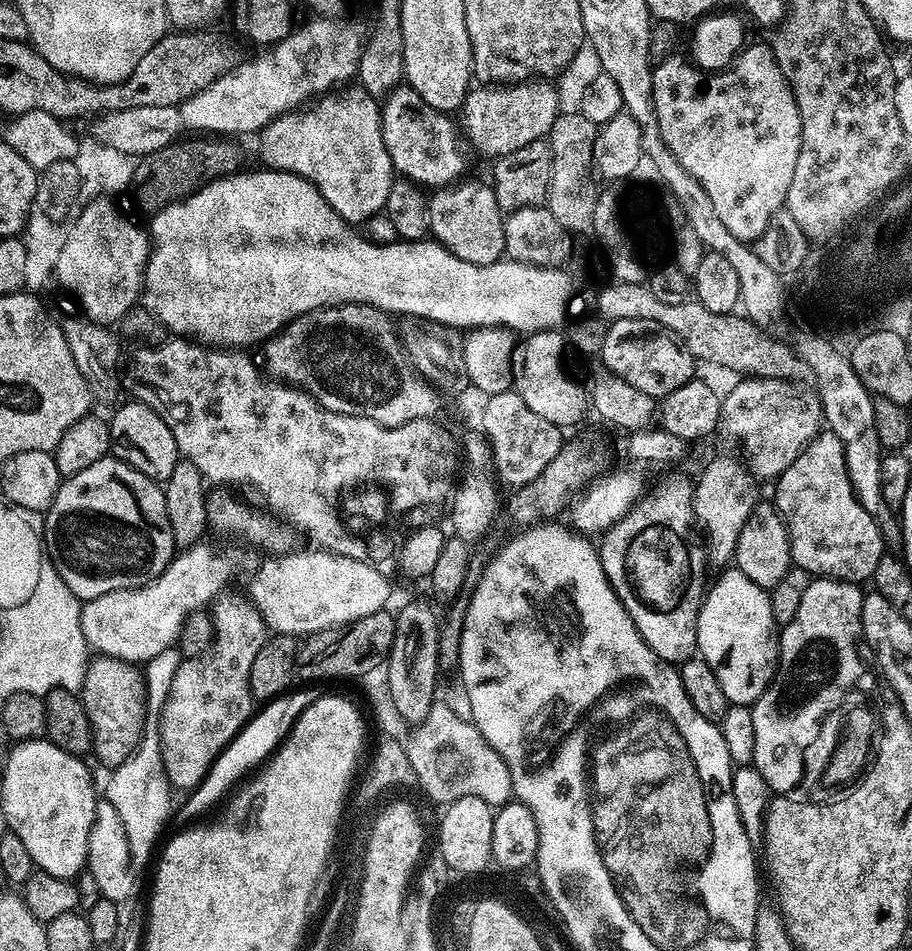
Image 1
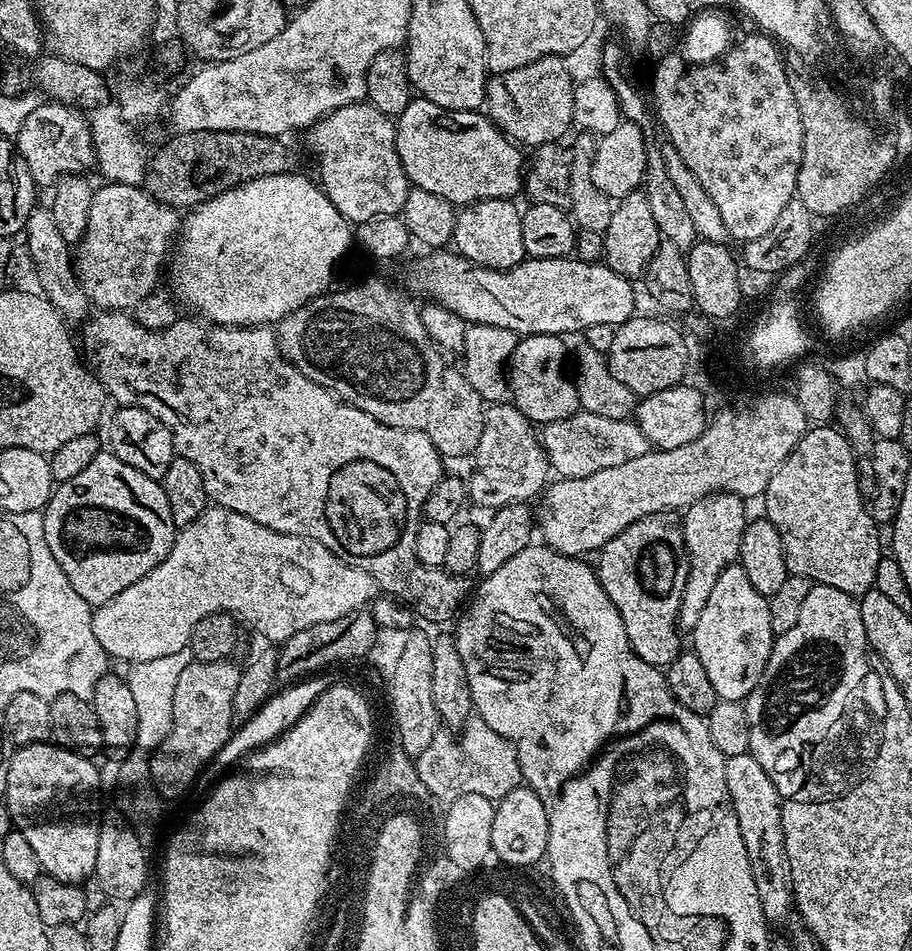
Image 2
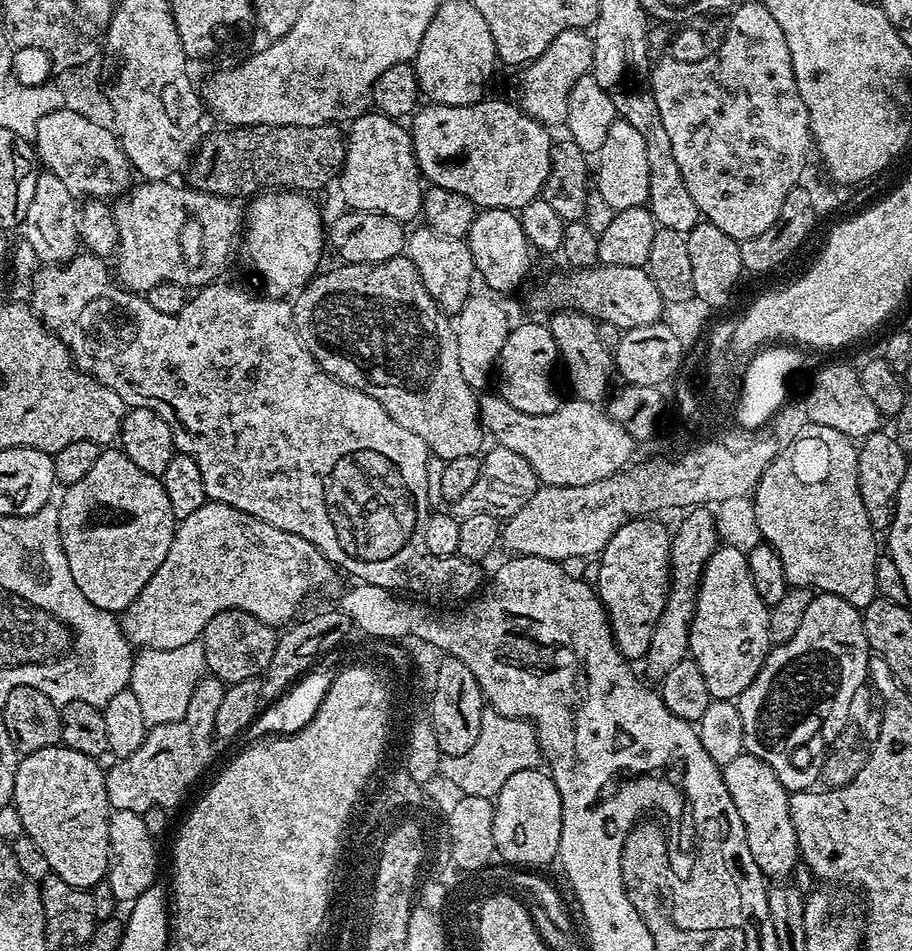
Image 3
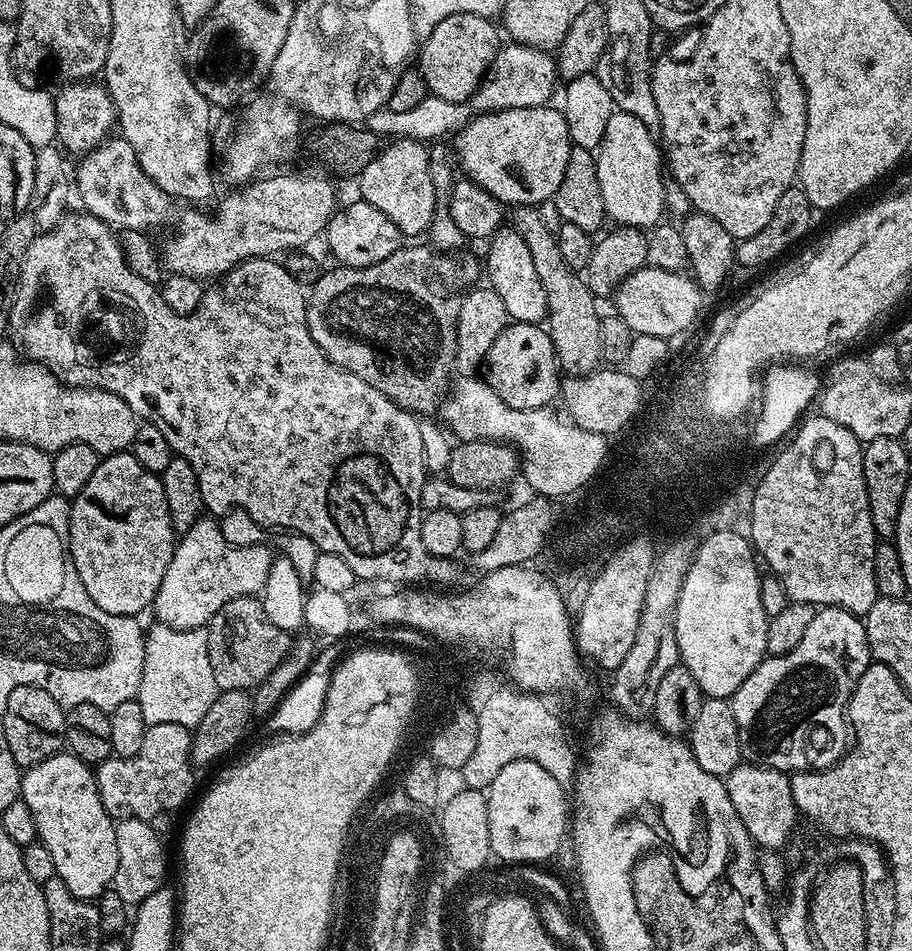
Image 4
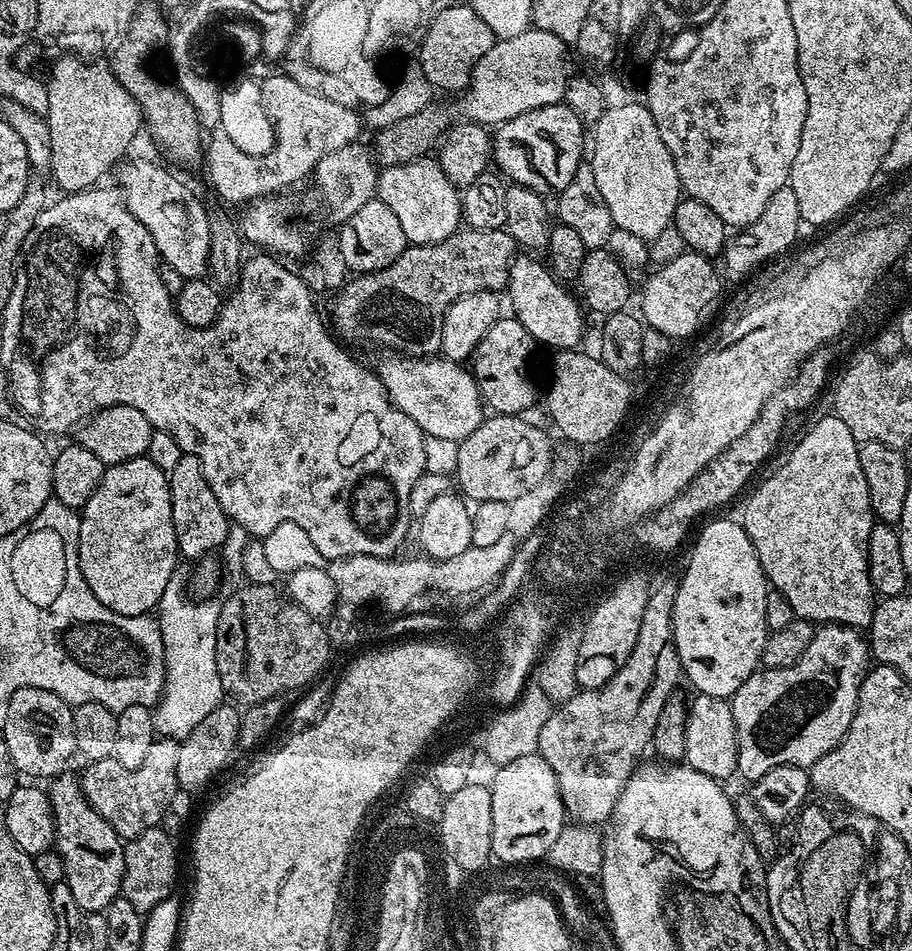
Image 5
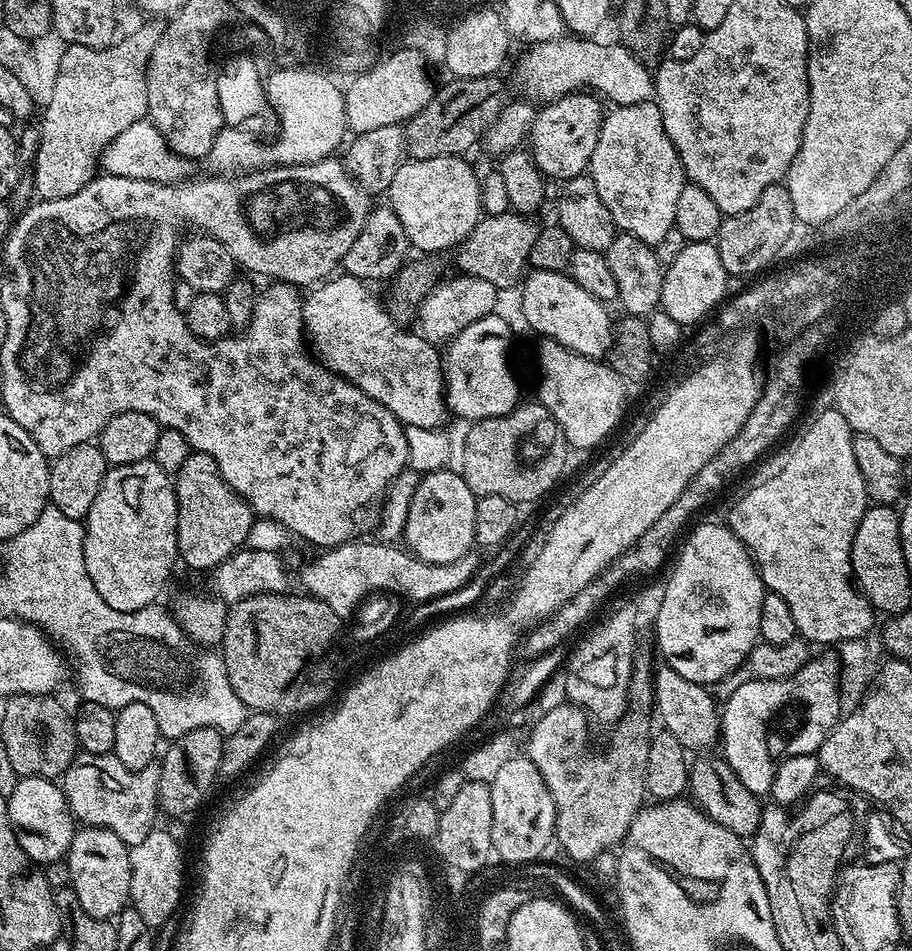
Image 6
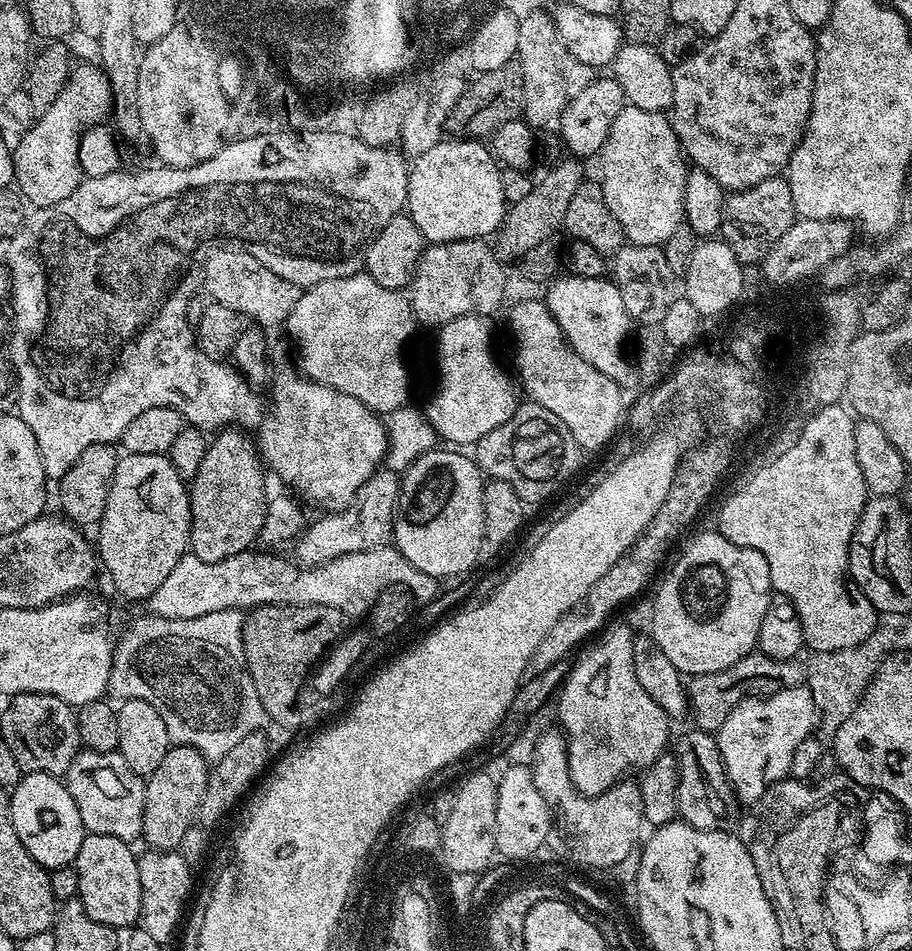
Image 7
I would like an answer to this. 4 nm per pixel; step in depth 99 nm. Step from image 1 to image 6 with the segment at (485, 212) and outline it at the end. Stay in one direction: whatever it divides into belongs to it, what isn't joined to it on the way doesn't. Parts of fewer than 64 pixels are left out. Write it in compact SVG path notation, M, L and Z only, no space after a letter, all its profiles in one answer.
M532 270L523 277L520 312L537 332L537 337L553 340L583 356L607 357L612 346L613 317L608 317L605 301L594 298L568 275L550 270Z

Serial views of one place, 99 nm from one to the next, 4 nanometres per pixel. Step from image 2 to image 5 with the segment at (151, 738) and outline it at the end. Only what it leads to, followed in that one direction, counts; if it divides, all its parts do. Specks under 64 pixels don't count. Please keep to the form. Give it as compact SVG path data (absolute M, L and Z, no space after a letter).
M177 568L170 576L156 607L156 621L164 635L164 688L154 705L152 721L157 737L177 742L185 740L190 730L194 730L194 726L198 726L198 722L202 722L202 718L217 708L226 696L222 678L218 678L216 661L221 603L212 600L214 598L202 598L200 602L190 600L185 592L189 584L188 574L184 569Z

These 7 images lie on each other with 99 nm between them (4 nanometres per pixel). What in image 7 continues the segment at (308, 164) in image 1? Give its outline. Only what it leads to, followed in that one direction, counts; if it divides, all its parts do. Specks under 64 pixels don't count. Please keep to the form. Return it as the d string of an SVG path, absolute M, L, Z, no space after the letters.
M444 138L421 156L411 161L408 169L408 203L406 215L418 226L428 244L445 244L454 240L479 240L499 233L504 217L508 215L510 200L504 197L501 165L487 143L476 138L450 140Z

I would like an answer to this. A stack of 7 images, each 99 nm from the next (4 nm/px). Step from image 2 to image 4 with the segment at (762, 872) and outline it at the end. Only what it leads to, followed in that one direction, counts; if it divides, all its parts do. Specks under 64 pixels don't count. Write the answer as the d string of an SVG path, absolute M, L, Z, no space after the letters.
M742 762L724 780L726 794L730 794L730 802L734 802L734 810L738 818L742 818L742 826L750 834L752 843L761 849L783 849L783 844L792 836L796 828L798 813L792 782L787 772L776 768L768 768L765 764Z

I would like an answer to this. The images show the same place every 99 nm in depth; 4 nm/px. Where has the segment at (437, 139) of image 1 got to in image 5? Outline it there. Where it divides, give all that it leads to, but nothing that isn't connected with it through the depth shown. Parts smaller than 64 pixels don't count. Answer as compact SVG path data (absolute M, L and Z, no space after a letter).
M565 102L542 106L538 110L518 114L518 118L510 118L495 129L494 135L491 137L491 159L494 164L497 164L495 167L511 183L521 184L541 194L549 194L548 192L558 194L566 186L570 186L570 178L574 178L578 166L585 159L584 129L586 129L586 124Z

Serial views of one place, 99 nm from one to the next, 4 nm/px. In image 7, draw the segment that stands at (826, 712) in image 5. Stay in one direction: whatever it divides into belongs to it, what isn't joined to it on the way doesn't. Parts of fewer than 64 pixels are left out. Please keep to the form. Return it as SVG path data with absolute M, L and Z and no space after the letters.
M807 686L787 688L775 692L773 696L750 696L746 700L740 700L738 706L730 710L726 722L722 722L714 735L725 772L741 805L747 806L762 798L762 794L766 794L766 790L781 774L791 773L794 750L798 750L798 746L809 739L808 735L816 728L816 718L818 722L816 699Z

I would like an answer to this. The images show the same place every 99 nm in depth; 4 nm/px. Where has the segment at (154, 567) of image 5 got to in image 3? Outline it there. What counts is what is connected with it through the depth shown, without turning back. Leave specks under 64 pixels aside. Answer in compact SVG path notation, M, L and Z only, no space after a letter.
M108 446L101 451L98 462L90 466L82 482L74 482L63 489L64 497L58 500L58 534L70 574L74 574L74 586L98 606L113 614L123 614L142 594L146 582L154 578L154 570L162 566L166 550L176 533L178 523L176 515L170 510L170 498L166 498L163 483L157 477L138 470L130 458L119 447Z

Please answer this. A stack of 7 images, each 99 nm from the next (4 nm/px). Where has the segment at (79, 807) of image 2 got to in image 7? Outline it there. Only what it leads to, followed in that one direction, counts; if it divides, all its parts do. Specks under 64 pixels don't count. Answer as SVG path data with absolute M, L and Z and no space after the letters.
M106 834L85 835L82 850L76 855L78 898L86 906L86 914L94 922L102 922L117 930L131 929L139 921L142 910L142 882L138 878L140 865L133 845Z

